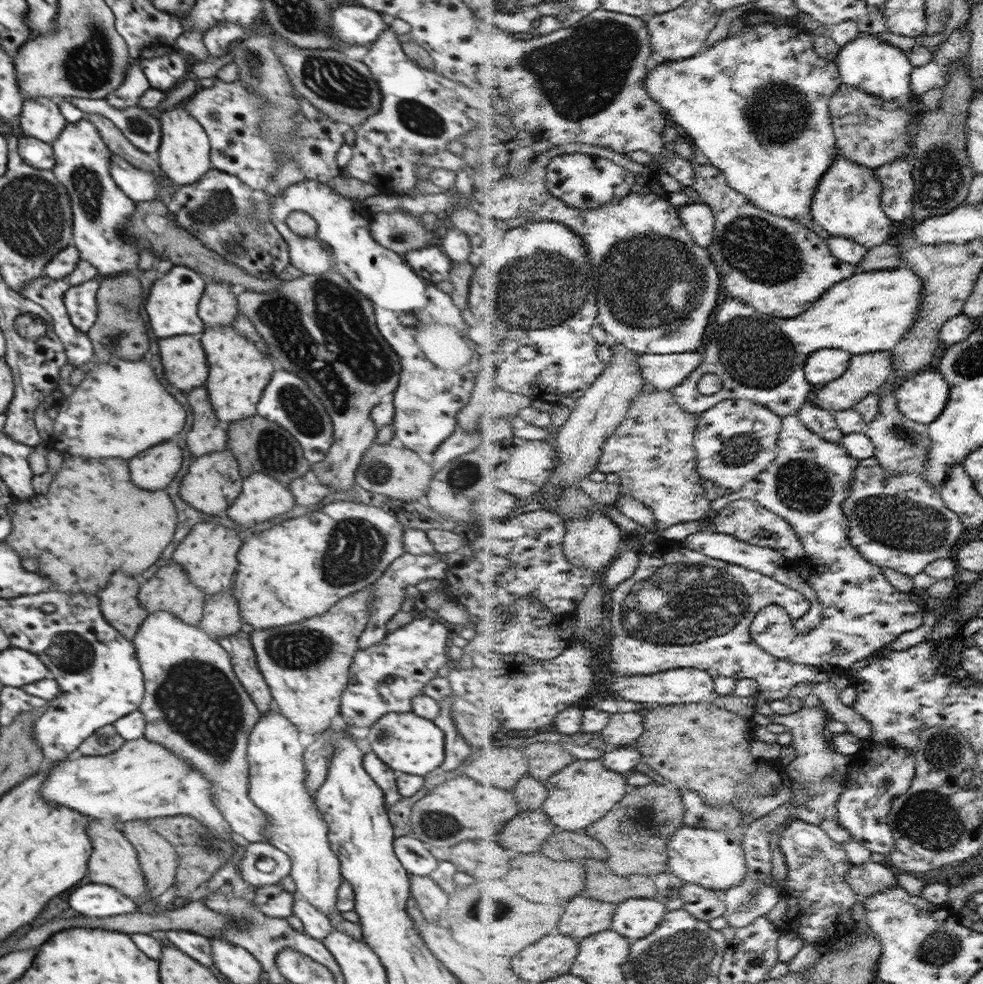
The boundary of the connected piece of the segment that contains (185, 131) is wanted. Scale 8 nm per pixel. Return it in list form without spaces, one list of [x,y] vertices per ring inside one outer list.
[[[174,108],[157,113],[162,140],[157,153],[163,174],[177,187],[195,183],[213,168],[210,158],[210,141],[203,126],[186,110]]]

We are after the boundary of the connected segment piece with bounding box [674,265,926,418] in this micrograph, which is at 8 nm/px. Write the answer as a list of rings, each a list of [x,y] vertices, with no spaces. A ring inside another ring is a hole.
[[[909,265],[883,271],[860,271],[852,278],[838,284],[836,288],[831,288],[826,292],[826,298],[822,296],[822,302],[818,302],[816,308],[812,308],[810,312],[798,318],[776,318],[776,315],[758,312],[754,306],[746,304],[742,299],[730,297],[716,313],[713,327],[707,334],[708,343],[704,363],[689,379],[686,379],[686,382],[678,385],[674,393],[686,411],[700,415],[725,400],[748,399],[770,406],[774,412],[781,413],[783,418],[799,416],[800,409],[810,401],[810,394],[814,390],[814,384],[806,374],[810,354],[826,348],[840,348],[860,355],[894,351],[894,348],[905,339],[920,320],[925,289],[926,281],[918,275],[914,267]],[[710,373],[716,373],[724,379],[724,388],[715,395],[707,395],[700,389],[700,381]]]

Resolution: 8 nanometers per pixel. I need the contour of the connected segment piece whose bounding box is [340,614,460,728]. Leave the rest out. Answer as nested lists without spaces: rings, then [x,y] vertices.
[[[417,614],[417,617],[408,624],[392,632],[387,632],[380,644],[374,644],[370,648],[358,648],[354,660],[350,664],[349,686],[346,687],[341,697],[340,713],[345,722],[348,725],[360,728],[370,728],[385,714],[390,712],[410,712],[412,698],[424,695],[426,683],[439,674],[453,672],[460,659],[450,649],[449,639],[453,632],[454,629],[450,625],[442,623],[440,620],[437,622],[429,617]]]

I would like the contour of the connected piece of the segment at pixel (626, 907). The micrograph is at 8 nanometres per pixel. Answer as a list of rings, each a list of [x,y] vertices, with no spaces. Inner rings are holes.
[[[649,897],[634,898],[619,904],[613,930],[635,944],[654,935],[669,912],[664,901]]]

